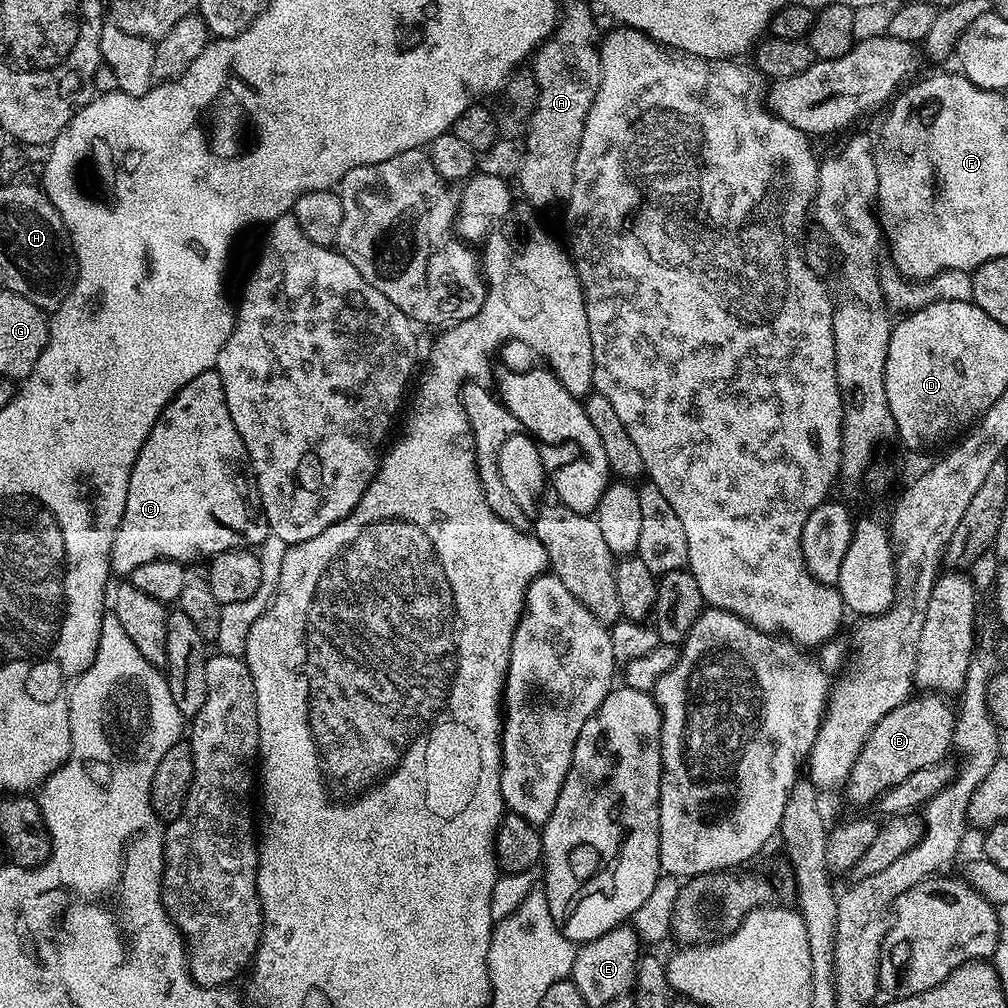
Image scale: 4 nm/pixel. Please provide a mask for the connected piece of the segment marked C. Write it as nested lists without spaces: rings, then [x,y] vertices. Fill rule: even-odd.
[[[214,370],[198,374],[198,378],[194,378],[194,382],[186,382],[186,386],[182,386],[182,390],[178,390],[178,394],[162,410],[158,422],[154,422],[154,426],[134,462],[130,482],[126,490],[126,506],[122,514],[122,522],[114,534],[111,559],[112,572],[115,575],[120,575],[120,578],[128,578],[131,577],[134,570],[138,570],[138,566],[146,566],[148,562],[154,562],[155,560],[189,562],[188,560],[196,560],[199,556],[211,558],[219,552],[252,550],[261,544],[269,534],[268,520],[264,516],[264,507],[260,505],[260,493],[256,491],[253,477],[246,467],[244,443],[230,418],[230,410],[226,406],[226,390],[222,390],[222,378]]]

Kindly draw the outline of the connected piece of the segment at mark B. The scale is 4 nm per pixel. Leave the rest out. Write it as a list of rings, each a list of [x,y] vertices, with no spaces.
[[[940,694],[913,695],[902,706],[890,710],[890,714],[886,714],[886,718],[882,718],[882,722],[874,726],[842,788],[842,792],[848,795],[850,803],[871,805],[879,800],[886,790],[890,790],[890,786],[898,786],[898,782],[910,778],[914,770],[922,770],[922,766],[937,764],[949,755],[947,752],[952,748],[952,735],[956,729],[956,714],[953,705],[948,705],[944,700],[947,699]]]

